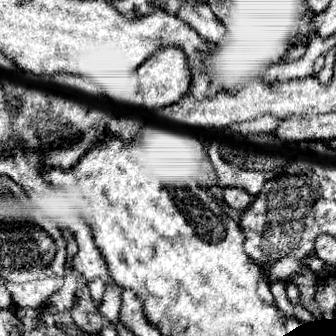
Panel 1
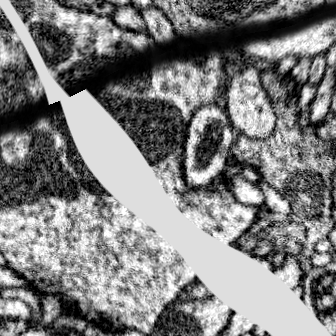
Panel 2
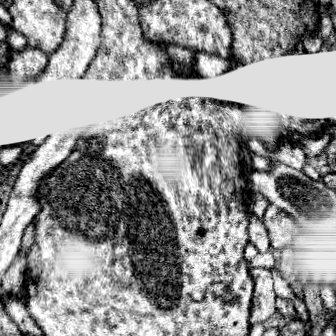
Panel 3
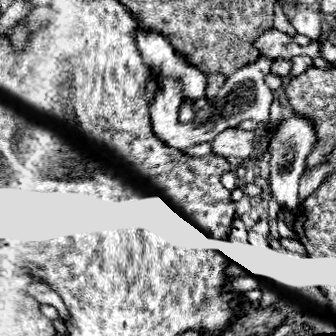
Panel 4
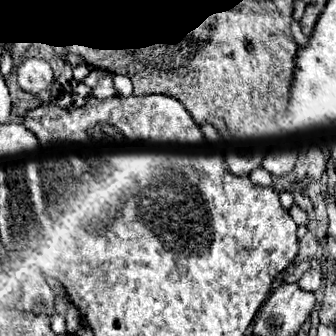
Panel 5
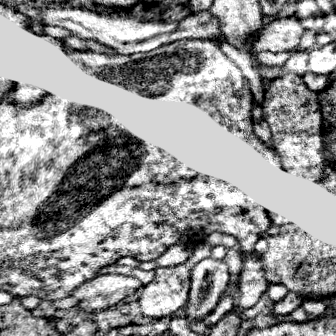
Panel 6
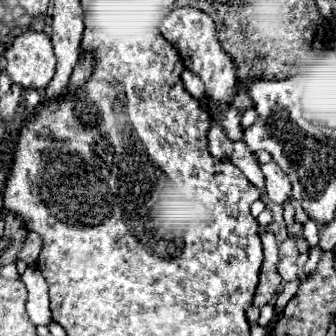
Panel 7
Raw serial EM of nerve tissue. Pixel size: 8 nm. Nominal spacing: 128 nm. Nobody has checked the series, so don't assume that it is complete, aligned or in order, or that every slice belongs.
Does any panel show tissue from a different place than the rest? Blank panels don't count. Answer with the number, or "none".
1

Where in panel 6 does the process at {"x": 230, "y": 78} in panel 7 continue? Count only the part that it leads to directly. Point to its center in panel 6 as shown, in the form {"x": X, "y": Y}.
{"x": 290, "y": 112}

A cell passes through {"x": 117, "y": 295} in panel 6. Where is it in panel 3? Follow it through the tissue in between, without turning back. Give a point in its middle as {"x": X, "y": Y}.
{"x": 263, "y": 303}

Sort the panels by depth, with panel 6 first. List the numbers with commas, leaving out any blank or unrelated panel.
6, 3, 7, 4, 5, 2

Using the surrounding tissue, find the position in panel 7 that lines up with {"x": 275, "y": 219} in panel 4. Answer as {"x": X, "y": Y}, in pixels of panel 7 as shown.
{"x": 304, "y": 245}

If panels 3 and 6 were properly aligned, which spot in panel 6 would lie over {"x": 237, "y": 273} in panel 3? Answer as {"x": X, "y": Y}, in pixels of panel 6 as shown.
{"x": 109, "y": 260}

